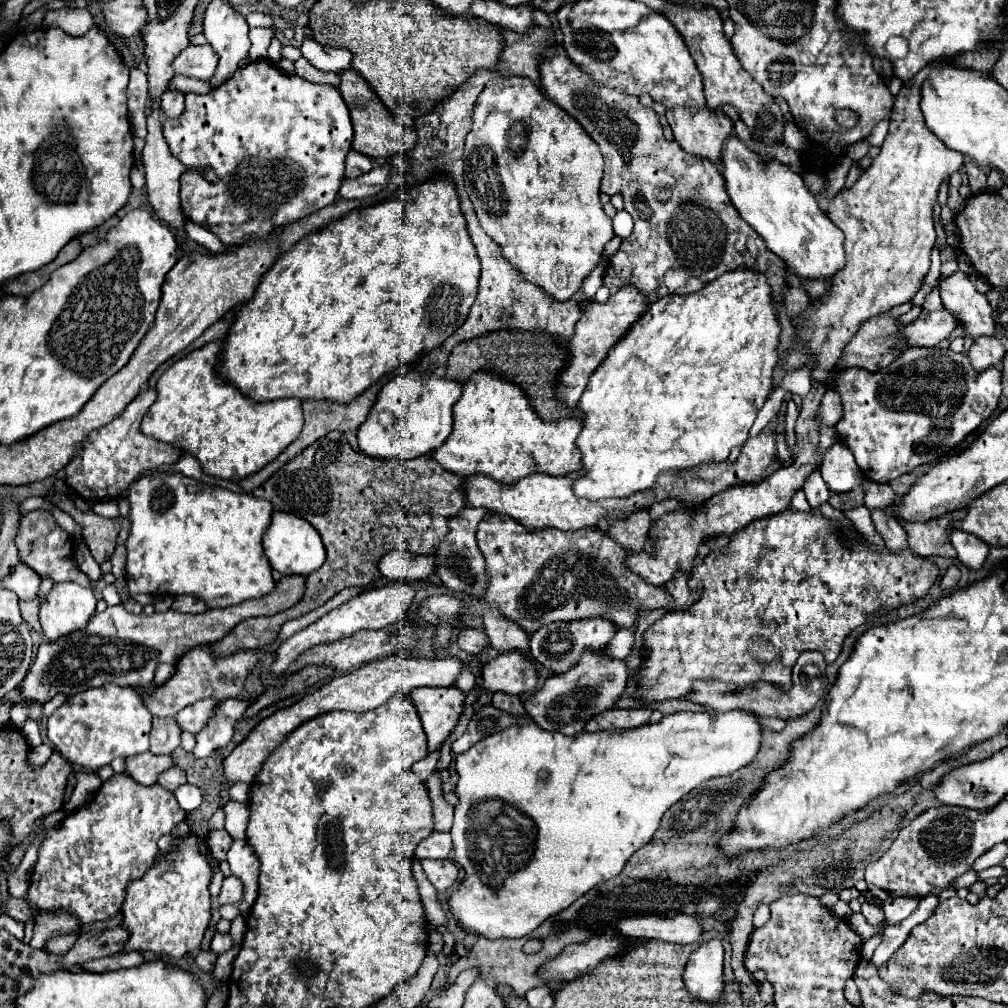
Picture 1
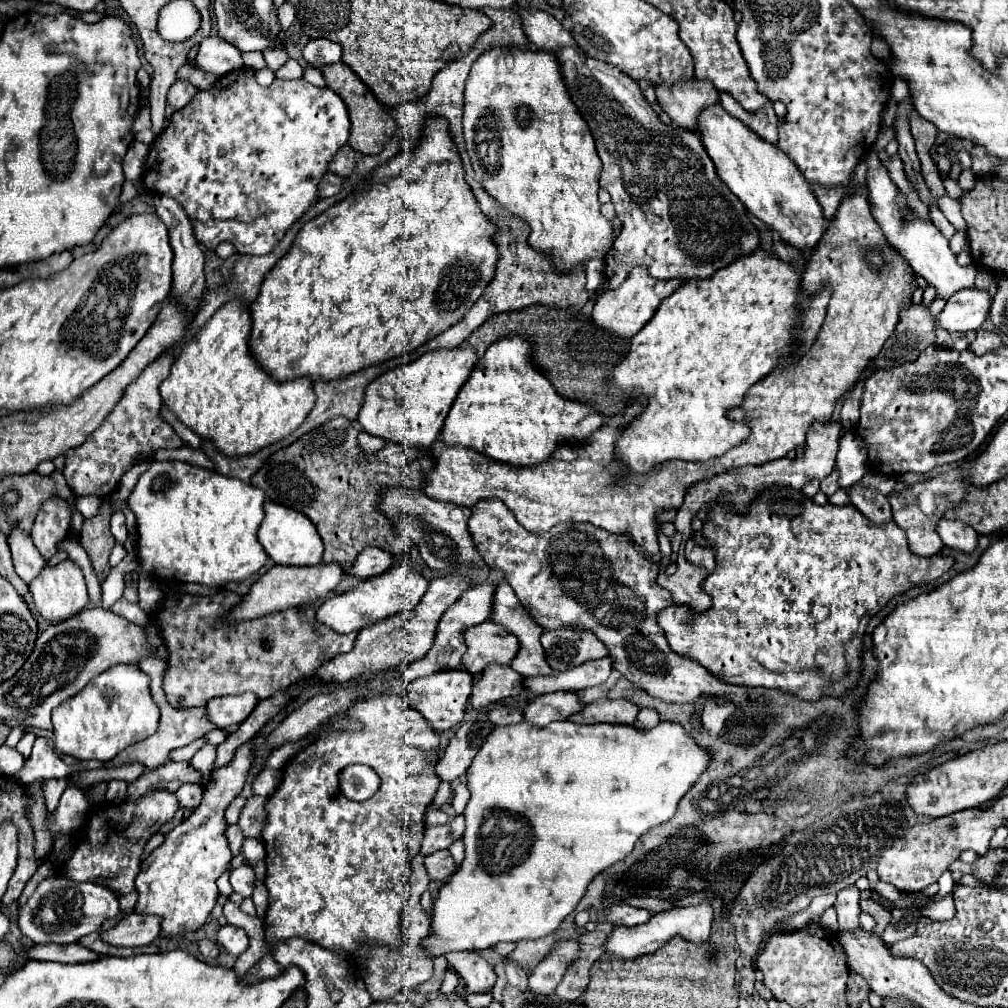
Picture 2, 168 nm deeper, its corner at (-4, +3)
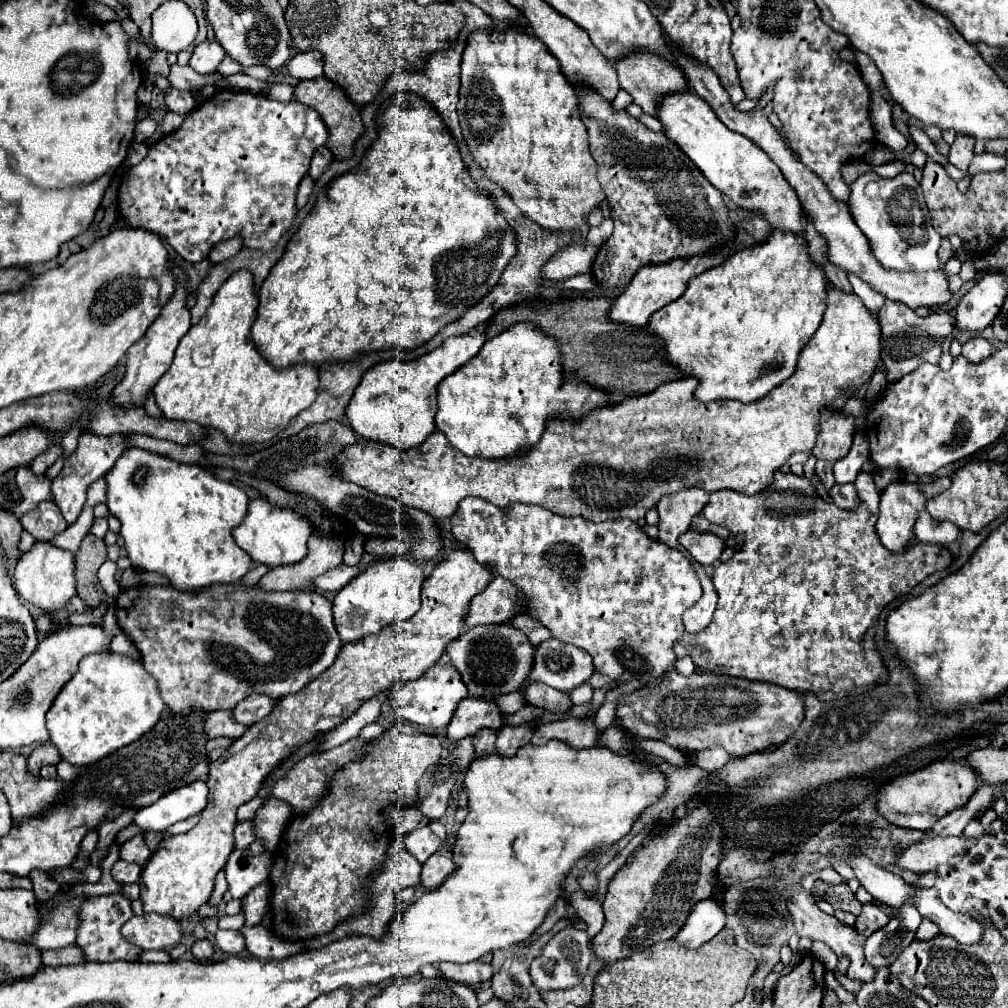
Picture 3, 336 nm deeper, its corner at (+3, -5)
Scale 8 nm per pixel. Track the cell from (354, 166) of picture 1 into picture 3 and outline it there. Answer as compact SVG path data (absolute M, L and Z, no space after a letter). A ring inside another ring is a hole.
M319 147L315 153L313 153L313 157L311 157L311 167L309 167L309 175L313 177L313 179L317 179L325 169L327 169L327 165L333 161L333 157L331 157L331 151L327 149L327 147Z

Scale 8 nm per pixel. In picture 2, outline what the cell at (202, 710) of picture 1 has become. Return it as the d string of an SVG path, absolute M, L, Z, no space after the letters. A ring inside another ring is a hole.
M240 693L208 701L204 709L210 713L210 721L214 721L214 727L226 729L230 725L240 725L252 713L256 703L258 697L254 693Z

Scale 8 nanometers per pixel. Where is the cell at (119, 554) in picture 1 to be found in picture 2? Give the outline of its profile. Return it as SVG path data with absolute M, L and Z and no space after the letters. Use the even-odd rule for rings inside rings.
M114 509L112 511L112 535L116 537L118 543L126 543L126 537L128 537L128 529L126 529L126 523L124 523L124 513L120 509Z

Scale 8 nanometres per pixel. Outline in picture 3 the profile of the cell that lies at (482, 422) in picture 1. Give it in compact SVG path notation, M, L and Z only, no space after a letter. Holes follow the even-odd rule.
M531 321L515 323L511 329L485 341L479 355L475 355L463 369L457 369L451 377L445 377L437 389L437 415L435 423L441 433L445 433L451 447L467 457L483 459L503 459L517 457L527 447L535 445L547 425L547 417L555 411L567 411L571 415L583 415L593 409L607 405L607 393L583 385L583 381L565 381L561 351L553 337L547 337L539 325Z

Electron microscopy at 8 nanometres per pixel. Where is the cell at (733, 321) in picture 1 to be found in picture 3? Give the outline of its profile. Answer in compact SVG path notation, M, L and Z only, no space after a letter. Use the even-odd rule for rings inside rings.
M771 229L771 237L763 245L735 251L719 267L707 269L689 281L687 291L673 303L655 311L649 329L665 341L667 359L699 379L695 399L759 399L791 377L797 357L805 343L821 325L827 299L827 277L823 269L811 261L807 239L787 229Z

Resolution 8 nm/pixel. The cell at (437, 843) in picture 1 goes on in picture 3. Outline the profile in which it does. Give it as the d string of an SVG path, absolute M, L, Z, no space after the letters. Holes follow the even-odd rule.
M419 827L411 833L407 833L407 849L417 861L427 861L429 855L433 855L441 847L441 839L431 833L429 827Z

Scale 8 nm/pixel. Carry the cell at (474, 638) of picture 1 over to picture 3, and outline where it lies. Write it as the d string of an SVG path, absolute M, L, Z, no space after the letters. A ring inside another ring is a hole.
M503 623L465 631L461 637L451 641L451 645L447 645L447 655L451 665L461 673L471 697L497 699L499 695L519 691L525 685L535 661L535 647L527 641L525 633L517 631L509 623Z

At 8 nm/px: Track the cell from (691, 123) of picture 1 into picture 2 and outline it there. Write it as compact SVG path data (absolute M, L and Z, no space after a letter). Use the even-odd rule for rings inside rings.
M710 81L676 83L676 85L658 85L656 99L662 109L670 115L680 127L698 131L698 117L702 111L714 103L720 103L720 91L710 85Z

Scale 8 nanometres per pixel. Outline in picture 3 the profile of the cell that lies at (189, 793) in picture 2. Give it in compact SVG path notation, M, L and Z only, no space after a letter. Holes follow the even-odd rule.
M195 781L175 793L167 793L157 803L141 809L135 815L135 823L145 831L161 831L177 821L185 821L193 815L199 815L207 805L207 785L205 781Z

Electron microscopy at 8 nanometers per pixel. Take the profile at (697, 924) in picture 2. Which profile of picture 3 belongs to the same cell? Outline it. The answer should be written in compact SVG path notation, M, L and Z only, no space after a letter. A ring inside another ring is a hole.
M713 899L699 901L699 905L695 905L683 929L677 933L675 941L679 941L689 949L697 949L703 943L711 941L723 927L725 927L723 907Z

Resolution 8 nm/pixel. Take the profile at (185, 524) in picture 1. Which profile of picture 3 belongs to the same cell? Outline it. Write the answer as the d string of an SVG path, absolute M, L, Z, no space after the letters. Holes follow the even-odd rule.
M125 449L119 461L115 461L115 465L107 471L105 481L105 505L111 515L121 521L119 533L125 539L127 557L131 559L133 567L165 575L179 591L207 587L213 583L235 583L251 569L251 557L235 543L231 535L233 527L243 521L249 505L249 497L235 483L221 481L199 465L177 463L145 449Z

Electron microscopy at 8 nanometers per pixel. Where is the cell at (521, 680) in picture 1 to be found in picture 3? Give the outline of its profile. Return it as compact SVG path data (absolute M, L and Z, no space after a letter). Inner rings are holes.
M465 697L459 703L459 707L455 709L445 737L447 737L447 741L457 743L463 737L475 735L483 727L497 731L501 725L503 725L503 717L501 717L495 701Z

